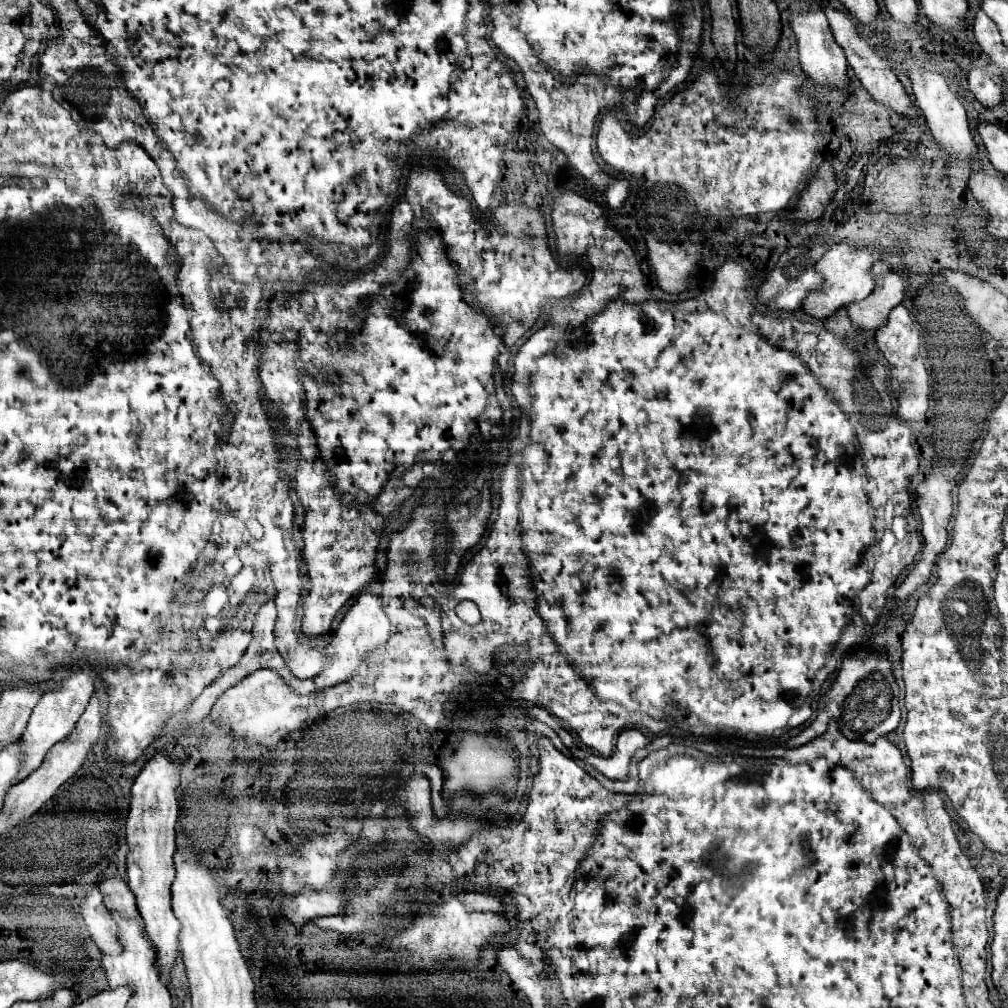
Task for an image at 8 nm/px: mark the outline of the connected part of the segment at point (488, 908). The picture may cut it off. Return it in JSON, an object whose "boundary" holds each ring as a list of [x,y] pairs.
{"boundary":[[[462,892],[458,898],[466,904],[466,910],[476,910],[476,912],[500,912],[502,904],[498,898],[480,894],[480,892]]]}

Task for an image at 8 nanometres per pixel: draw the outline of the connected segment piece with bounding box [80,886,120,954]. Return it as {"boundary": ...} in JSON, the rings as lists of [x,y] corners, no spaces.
{"boundary":[[[90,886],[88,894],[80,902],[80,914],[86,922],[86,928],[102,952],[118,954],[120,944],[116,940],[116,924],[102,902],[102,894],[96,886]]]}

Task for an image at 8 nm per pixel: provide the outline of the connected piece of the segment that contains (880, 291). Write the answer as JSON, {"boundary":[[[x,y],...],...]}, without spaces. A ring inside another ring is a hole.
{"boundary":[[[876,262],[872,270],[874,276],[880,276],[876,278],[874,292],[868,298],[848,306],[852,322],[868,330],[884,326],[890,310],[902,302],[906,292],[906,280],[902,278],[898,268],[892,268],[888,262]]]}

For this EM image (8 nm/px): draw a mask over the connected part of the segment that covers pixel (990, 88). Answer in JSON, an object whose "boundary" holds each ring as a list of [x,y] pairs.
{"boundary":[[[972,66],[968,72],[968,88],[980,100],[984,108],[992,108],[1002,100],[1002,88],[980,66]]]}

